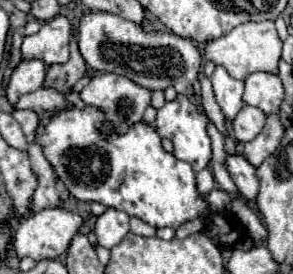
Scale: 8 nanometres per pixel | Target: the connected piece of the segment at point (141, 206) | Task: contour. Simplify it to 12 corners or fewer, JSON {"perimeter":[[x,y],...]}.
{"perimeter":[[102,110],[58,112],[36,136],[74,198],[154,228],[204,218],[246,234],[210,210],[192,166],[152,126],[98,134]]}

